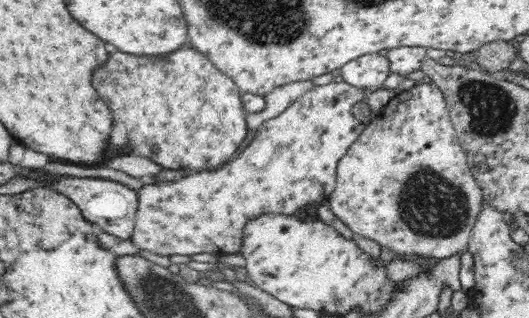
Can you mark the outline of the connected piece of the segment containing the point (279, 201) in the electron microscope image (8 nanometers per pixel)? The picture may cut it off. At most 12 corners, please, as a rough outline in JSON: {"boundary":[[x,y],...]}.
{"boundary":[[314,85],[222,170],[144,180],[131,241],[242,254],[248,221],[317,207],[365,88]]}

